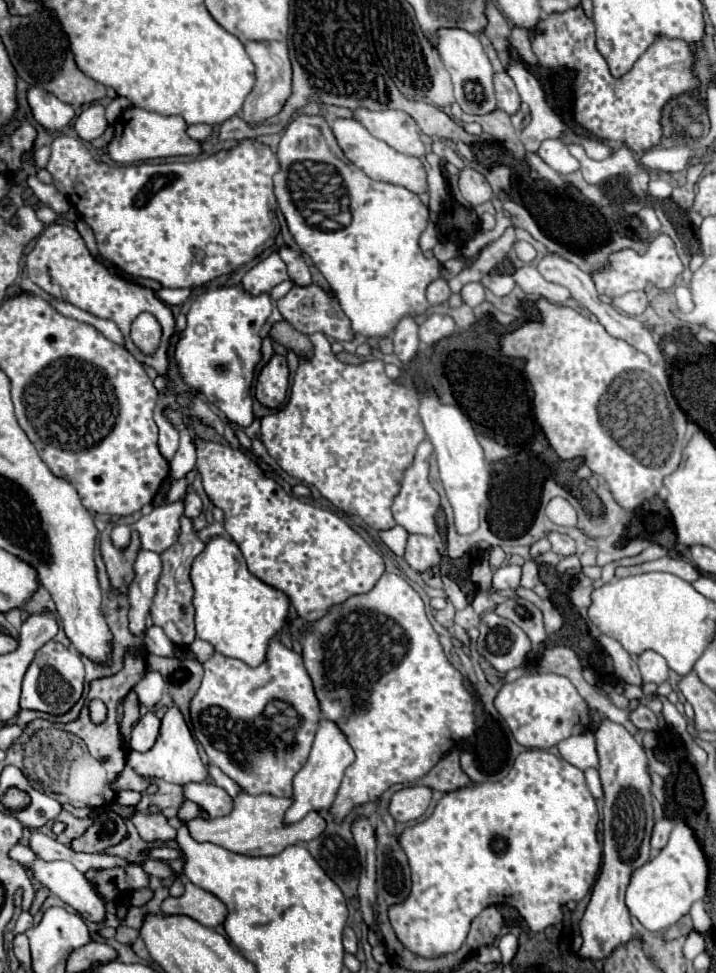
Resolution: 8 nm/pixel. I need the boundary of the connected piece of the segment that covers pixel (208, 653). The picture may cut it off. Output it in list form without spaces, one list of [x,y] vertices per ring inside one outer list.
[[[196,639],[196,641],[190,645],[190,651],[196,655],[196,659],[198,659],[200,663],[204,663],[204,661],[208,661],[208,659],[212,657],[212,653],[214,653],[214,647],[212,647],[208,641]]]

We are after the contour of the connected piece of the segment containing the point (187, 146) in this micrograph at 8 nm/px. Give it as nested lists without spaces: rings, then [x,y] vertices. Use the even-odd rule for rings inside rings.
[[[128,107],[114,123],[114,139],[108,145],[108,155],[112,161],[118,163],[136,163],[146,159],[162,159],[162,157],[178,157],[178,155],[200,155],[202,147],[198,141],[188,137],[186,127],[188,125],[180,115],[164,117],[140,107]]]

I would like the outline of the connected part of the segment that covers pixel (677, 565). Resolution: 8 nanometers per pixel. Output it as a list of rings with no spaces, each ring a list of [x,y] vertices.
[[[662,557],[656,561],[632,565],[632,567],[616,567],[616,577],[622,579],[628,575],[638,575],[638,573],[648,573],[648,571],[668,571],[668,573],[682,577],[684,581],[690,581],[690,583],[700,577],[700,571],[690,561],[686,561],[682,557]]]

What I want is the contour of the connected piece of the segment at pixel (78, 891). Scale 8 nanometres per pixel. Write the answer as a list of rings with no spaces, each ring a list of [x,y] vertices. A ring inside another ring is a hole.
[[[20,843],[10,849],[8,857],[14,859],[14,861],[18,861],[18,863],[22,863],[22,865],[28,865],[34,871],[34,877],[44,887],[48,887],[52,895],[60,897],[64,903],[68,903],[70,907],[74,907],[84,919],[88,919],[92,923],[104,923],[106,921],[106,905],[104,905],[104,901],[98,897],[98,893],[94,891],[92,883],[84,877],[84,873],[80,873],[72,863],[68,863],[68,861],[50,861],[50,863],[46,863],[30,847],[20,845]]]

